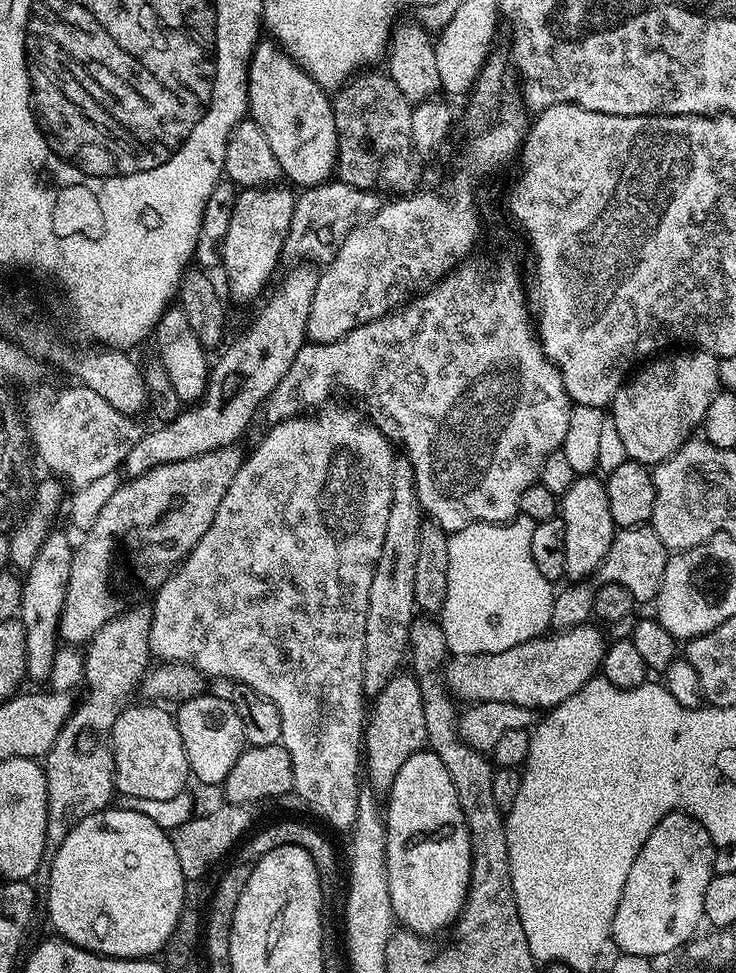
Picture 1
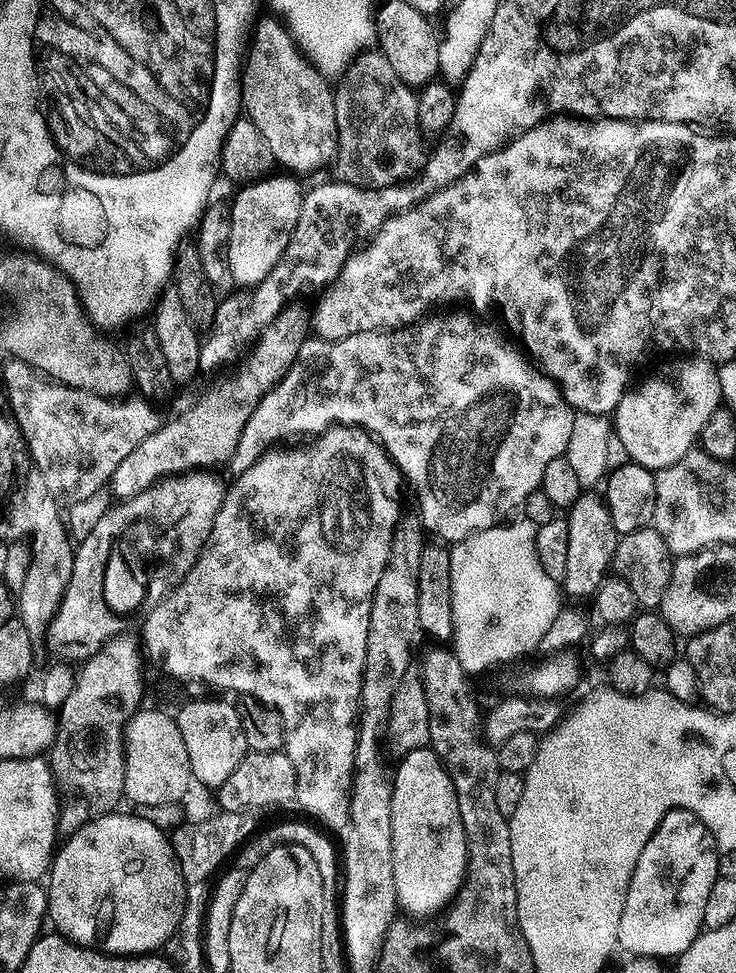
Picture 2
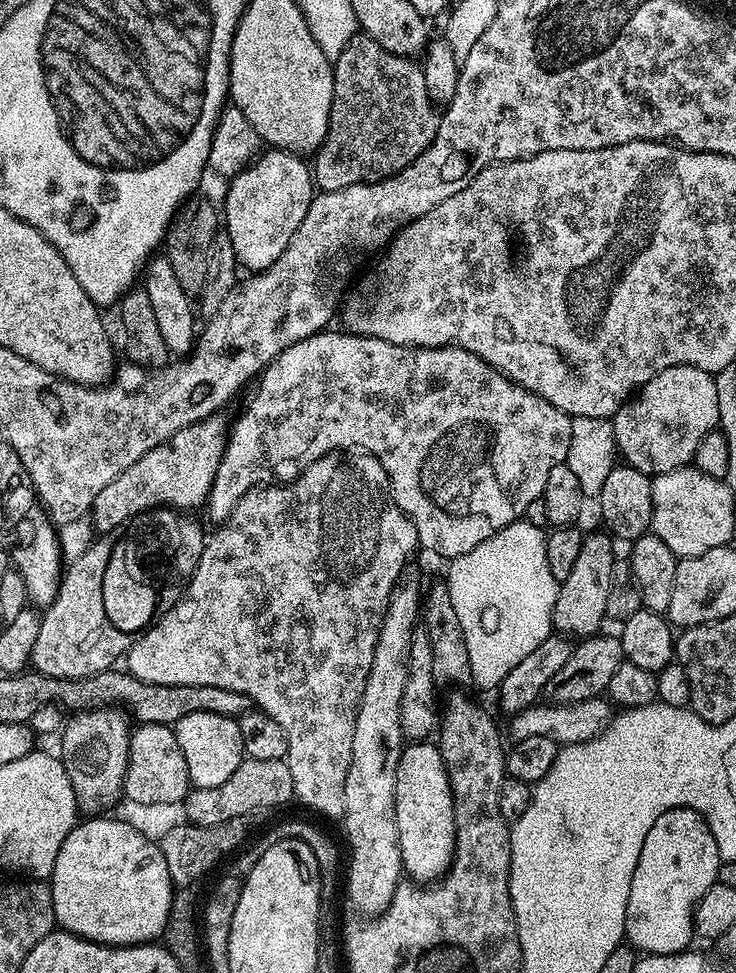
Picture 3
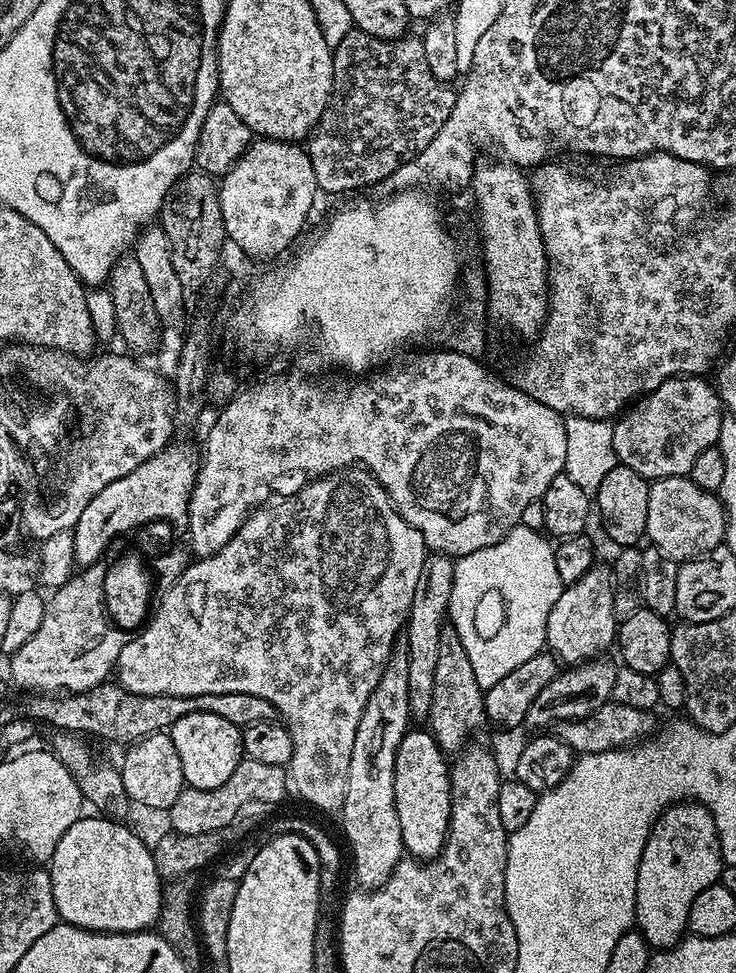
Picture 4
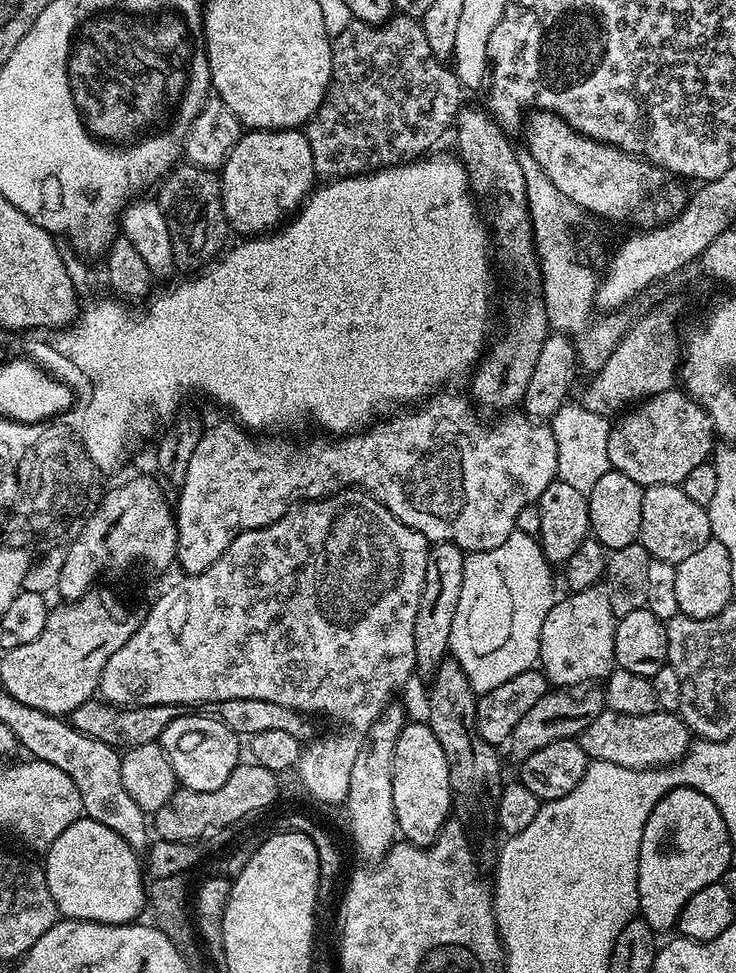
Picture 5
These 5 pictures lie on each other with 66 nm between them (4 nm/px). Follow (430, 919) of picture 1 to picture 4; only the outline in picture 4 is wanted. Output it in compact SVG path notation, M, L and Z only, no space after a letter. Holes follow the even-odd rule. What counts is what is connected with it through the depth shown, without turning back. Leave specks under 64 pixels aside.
M408 731L398 746L394 762L394 798L398 822L402 826L405 853L421 862L427 862L444 849L444 839L448 837L452 781L445 752L438 746L431 731L423 731Z

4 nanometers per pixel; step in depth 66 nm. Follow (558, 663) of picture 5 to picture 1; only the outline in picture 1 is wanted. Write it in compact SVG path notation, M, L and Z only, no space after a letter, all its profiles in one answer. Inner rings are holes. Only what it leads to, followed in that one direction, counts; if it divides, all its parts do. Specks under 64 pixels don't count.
M596 474L577 475L570 490L566 490L559 501L558 512L566 526L564 575L572 582L583 581L588 576L591 577L604 561L610 550L610 542L618 531L615 522L610 518L610 498L606 494L605 481Z

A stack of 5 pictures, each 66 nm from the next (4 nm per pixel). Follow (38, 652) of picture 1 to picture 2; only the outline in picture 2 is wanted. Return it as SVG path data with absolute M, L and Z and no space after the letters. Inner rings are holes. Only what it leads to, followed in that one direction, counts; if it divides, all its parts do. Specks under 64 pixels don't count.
M40 482L29 484L32 484L28 488L29 496L11 501L10 524L15 531L17 528L32 535L28 569L24 572L24 581L18 586L18 618L33 638L40 638L47 633L70 582L70 570L74 570L74 540L62 519L62 512L60 514L52 505L53 497L46 491L45 485Z

